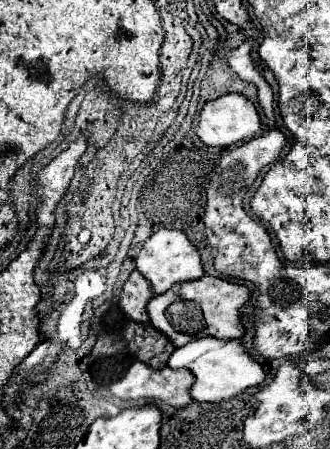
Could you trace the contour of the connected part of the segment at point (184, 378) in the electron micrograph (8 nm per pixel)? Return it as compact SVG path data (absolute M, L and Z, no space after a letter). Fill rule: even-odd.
M134 361L126 375L120 381L112 383L110 389L124 401L160 399L168 405L182 407L192 401L190 389L194 385L194 379L194 373L188 369L152 369L142 361Z

